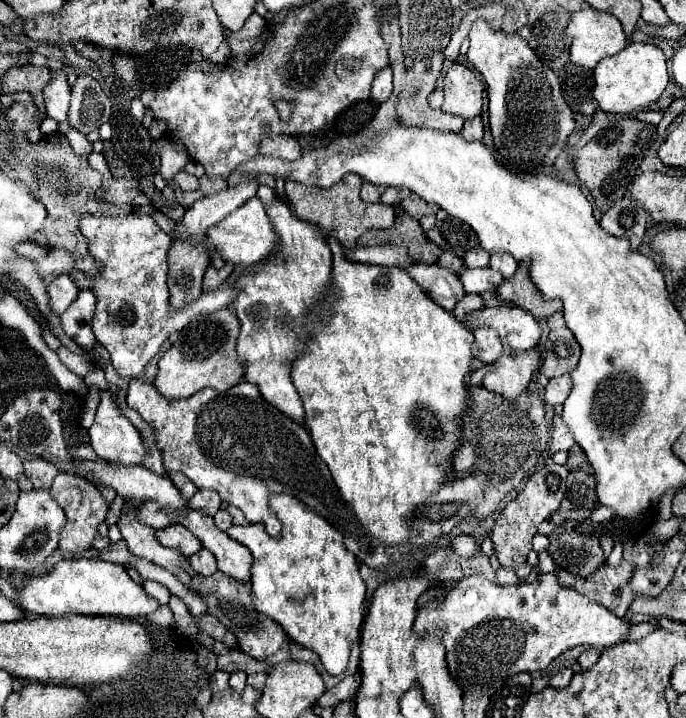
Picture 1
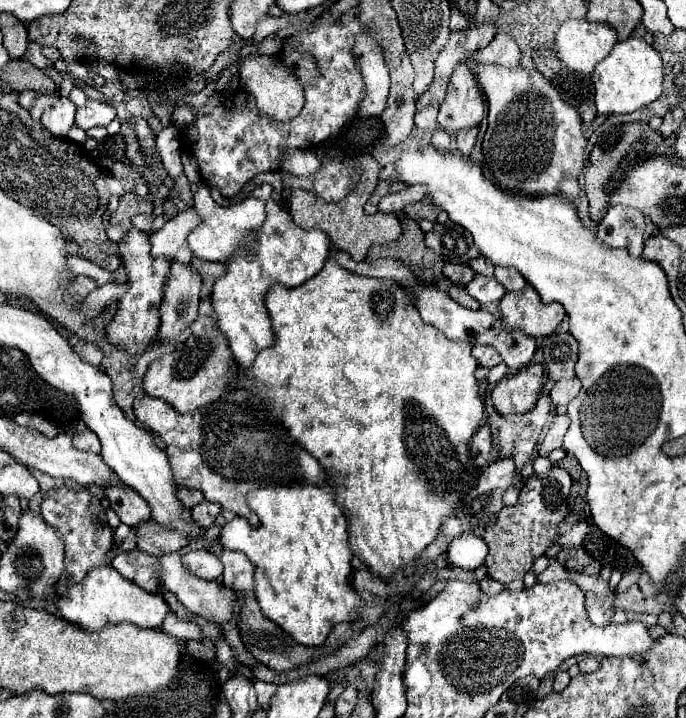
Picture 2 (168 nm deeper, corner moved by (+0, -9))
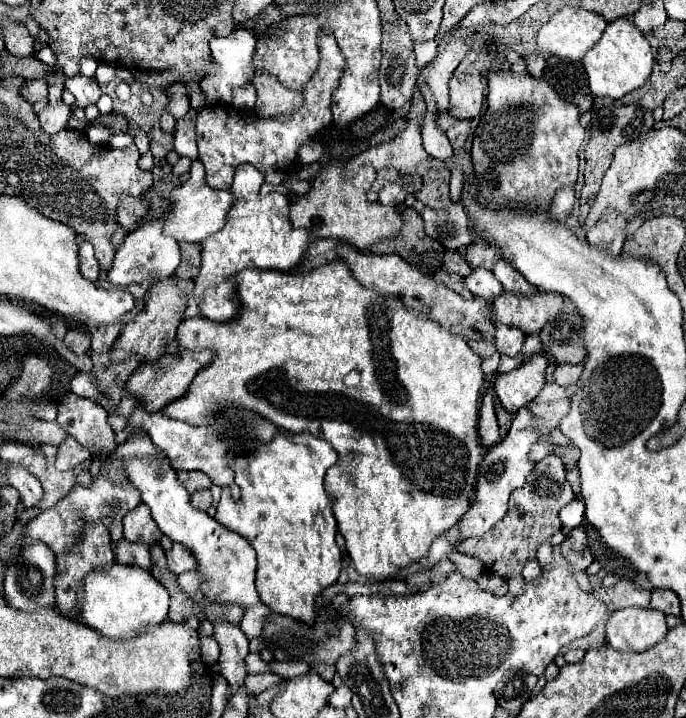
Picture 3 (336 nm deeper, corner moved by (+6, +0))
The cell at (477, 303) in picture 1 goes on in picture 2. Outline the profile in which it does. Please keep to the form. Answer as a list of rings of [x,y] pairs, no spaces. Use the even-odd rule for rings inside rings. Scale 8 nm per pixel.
[[[453,284],[453,286],[449,288],[449,296],[451,296],[453,300],[457,300],[461,306],[467,306],[467,308],[471,308],[471,310],[479,310],[479,308],[481,308],[479,302],[473,300],[463,286],[455,286],[455,284]]]

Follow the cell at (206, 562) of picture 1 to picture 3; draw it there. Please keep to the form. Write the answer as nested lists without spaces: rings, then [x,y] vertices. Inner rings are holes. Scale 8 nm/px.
[[[173,543],[173,547],[167,551],[167,565],[173,573],[179,575],[179,573],[197,569],[197,559],[193,557],[193,553],[187,547]]]

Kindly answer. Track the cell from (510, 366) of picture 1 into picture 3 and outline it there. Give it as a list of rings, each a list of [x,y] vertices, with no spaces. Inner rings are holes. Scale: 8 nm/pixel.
[[[533,355],[523,361],[517,369],[509,373],[501,373],[495,379],[495,393],[509,413],[517,413],[521,407],[531,403],[545,385],[543,373],[547,367],[547,359],[543,355]]]

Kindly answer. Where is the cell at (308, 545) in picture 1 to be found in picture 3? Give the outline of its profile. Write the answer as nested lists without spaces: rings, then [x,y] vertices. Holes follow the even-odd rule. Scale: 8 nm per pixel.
[[[279,431],[271,443],[257,447],[249,457],[233,461],[235,483],[241,487],[241,499],[233,501],[231,491],[223,489],[215,513],[215,519],[223,527],[245,537],[257,551],[257,591],[261,601],[273,613],[287,615],[307,625],[313,625],[317,619],[315,599],[323,589],[337,583],[341,571],[341,551],[335,543],[337,523],[333,517],[333,497],[323,487],[325,471],[335,463],[337,451],[331,447],[331,443],[309,433],[293,435]]]

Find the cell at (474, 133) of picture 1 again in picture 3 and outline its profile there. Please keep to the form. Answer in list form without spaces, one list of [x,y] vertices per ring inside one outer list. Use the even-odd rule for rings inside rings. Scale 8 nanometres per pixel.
[[[457,121],[453,127],[447,129],[447,137],[449,137],[453,149],[461,149],[467,135],[469,135],[469,121]]]

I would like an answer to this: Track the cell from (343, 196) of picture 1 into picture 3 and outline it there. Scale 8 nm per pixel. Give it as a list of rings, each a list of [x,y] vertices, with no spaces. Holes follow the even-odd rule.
[[[335,161],[335,165],[329,165],[321,169],[313,181],[311,189],[305,195],[299,195],[289,205],[289,217],[293,227],[301,227],[311,231],[315,237],[333,237],[351,243],[359,251],[367,251],[373,243],[377,243],[381,237],[395,235],[401,229],[401,215],[395,207],[383,207],[381,203],[369,203],[365,193],[371,189],[371,183],[375,181],[375,169],[373,165],[361,165],[361,169],[355,173],[355,177],[347,179],[343,177],[343,163]]]

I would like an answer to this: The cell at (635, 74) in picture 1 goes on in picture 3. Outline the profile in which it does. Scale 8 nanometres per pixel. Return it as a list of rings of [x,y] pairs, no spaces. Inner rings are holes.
[[[621,17],[607,25],[597,45],[583,57],[583,67],[587,71],[591,95],[621,99],[633,89],[639,89],[649,79],[653,69],[653,51],[643,33],[629,19]]]

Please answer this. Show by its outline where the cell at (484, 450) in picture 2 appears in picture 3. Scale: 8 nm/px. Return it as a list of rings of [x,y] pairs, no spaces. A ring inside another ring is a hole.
[[[485,395],[483,403],[481,403],[481,411],[479,411],[479,441],[483,447],[491,447],[497,443],[499,439],[499,425],[497,425],[497,417],[495,417],[495,409],[493,409],[493,395]]]

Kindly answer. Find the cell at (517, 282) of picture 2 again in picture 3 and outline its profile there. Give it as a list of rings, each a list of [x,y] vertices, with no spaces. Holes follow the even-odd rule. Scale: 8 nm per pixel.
[[[497,261],[493,265],[493,275],[501,281],[501,285],[507,291],[521,293],[521,295],[531,295],[533,291],[537,291],[537,287],[533,287],[531,283],[527,283],[525,277],[519,271],[515,271],[513,267],[509,267],[509,263],[505,263],[505,261]]]

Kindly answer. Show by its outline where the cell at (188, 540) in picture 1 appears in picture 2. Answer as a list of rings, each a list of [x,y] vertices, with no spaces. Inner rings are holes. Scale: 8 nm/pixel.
[[[155,522],[139,524],[135,528],[135,536],[137,536],[137,548],[141,552],[153,554],[153,556],[163,556],[167,552],[179,552],[189,542],[179,532],[169,530],[161,524],[155,524]]]

